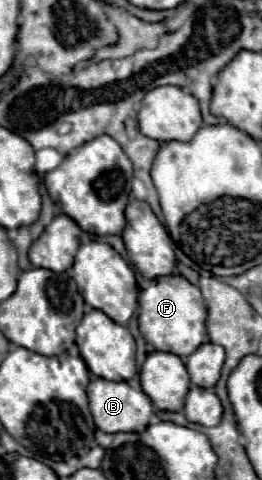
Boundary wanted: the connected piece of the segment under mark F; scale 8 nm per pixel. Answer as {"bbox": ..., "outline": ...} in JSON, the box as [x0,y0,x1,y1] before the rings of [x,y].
{"bbox":[139,275,207,357],"outline":[[[181,275],[155,279],[147,289],[139,293],[139,331],[157,351],[169,351],[179,357],[191,355],[207,337],[205,319],[207,307],[199,287],[191,285]]]}

